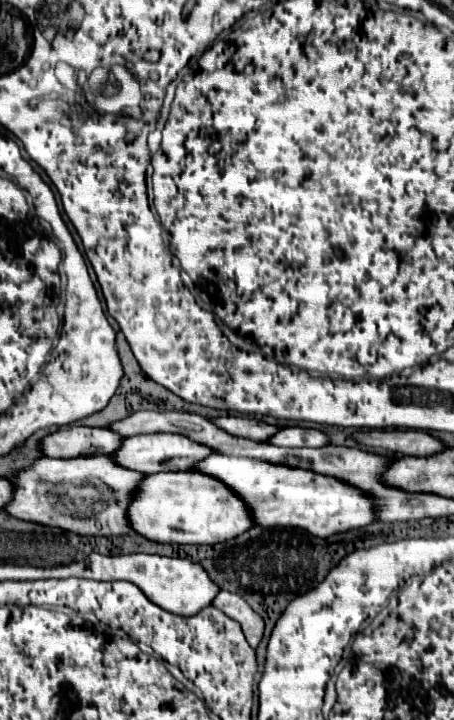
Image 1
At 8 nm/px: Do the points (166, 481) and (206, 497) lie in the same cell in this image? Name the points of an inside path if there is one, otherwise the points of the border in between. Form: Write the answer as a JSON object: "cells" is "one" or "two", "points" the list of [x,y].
{"cells":"one","points":[[185,493]]}

